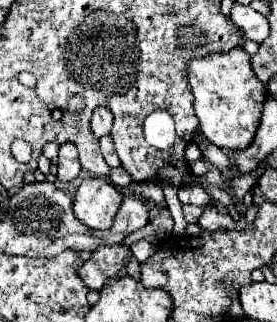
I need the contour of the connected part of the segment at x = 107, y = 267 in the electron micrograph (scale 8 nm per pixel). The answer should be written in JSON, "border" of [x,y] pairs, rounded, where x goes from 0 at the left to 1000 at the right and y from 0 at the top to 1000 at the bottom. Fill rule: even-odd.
{"border":[[[422,758],[422,764],[357,764],[336,776],[329,807],[300,814],[300,826],[278,832],[285,863],[307,876],[329,901],[365,901],[372,882],[394,863],[422,857],[480,857],[502,870],[502,814],[480,801],[466,764]]]}

